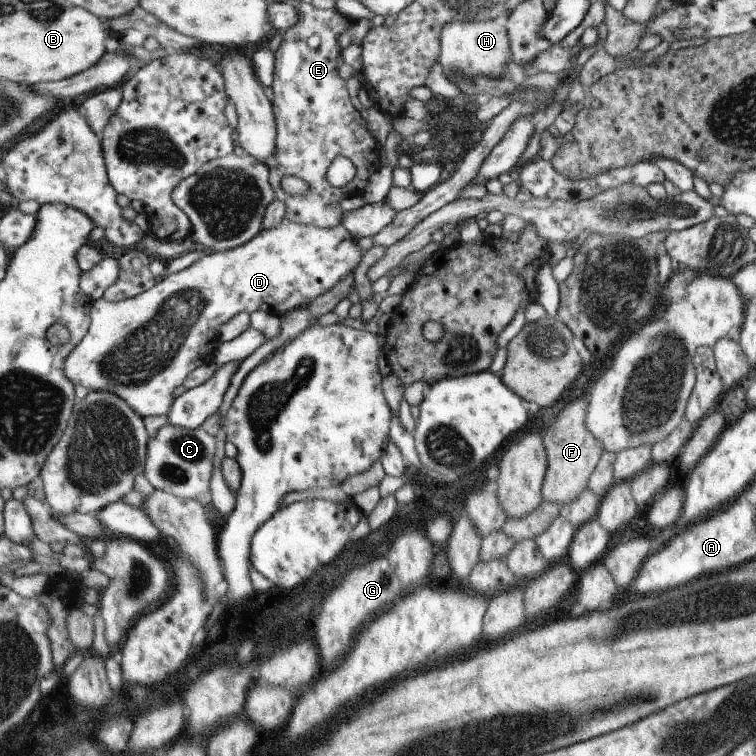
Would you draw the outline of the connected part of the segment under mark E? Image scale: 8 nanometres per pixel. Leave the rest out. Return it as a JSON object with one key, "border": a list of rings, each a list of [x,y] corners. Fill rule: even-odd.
{"border":[[[299,2],[299,22],[297,26],[289,28],[283,33],[281,44],[276,50],[276,68],[273,80],[272,100],[277,122],[277,152],[267,160],[270,170],[270,181],[276,192],[276,200],[281,200],[287,206],[286,217],[289,220],[300,221],[301,224],[313,224],[321,228],[335,228],[341,226],[343,210],[341,200],[349,196],[362,194],[367,188],[369,178],[382,169],[381,156],[379,156],[380,145],[377,144],[375,136],[367,128],[367,120],[361,116],[361,111],[353,102],[347,81],[339,76],[341,60],[341,46],[339,36],[343,32],[350,32],[356,25],[356,20],[343,18],[343,14],[333,7],[332,9],[317,9],[313,4]],[[339,157],[351,159],[357,169],[355,180],[347,186],[332,186],[327,178],[328,170],[333,162]],[[285,176],[299,176],[305,182],[311,184],[311,192],[303,196],[293,196],[285,190],[283,178]]]}

